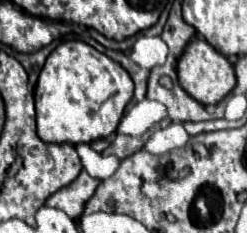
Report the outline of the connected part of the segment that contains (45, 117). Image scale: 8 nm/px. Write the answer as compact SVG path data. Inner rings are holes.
M83 41L61 43L45 61L37 87L37 135L45 143L93 143L117 131L127 103L133 97L133 79L105 53Z

